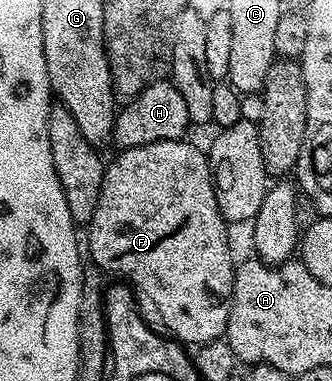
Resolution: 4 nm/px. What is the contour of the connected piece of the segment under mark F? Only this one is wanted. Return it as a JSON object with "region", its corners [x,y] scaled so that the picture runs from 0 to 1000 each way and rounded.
{"region":[[[545,365],[539,370],[479,370],[449,381],[410,381],[398,391],[377,391],[352,399],[352,404],[340,423],[328,420],[322,425],[313,467],[307,470],[307,501],[295,512],[295,543],[259,593],[259,609],[265,609],[259,664],[262,672],[265,664],[277,672],[274,693],[316,719],[352,717],[361,724],[352,730],[395,743],[425,772],[434,766],[446,777],[449,795],[482,819],[482,832],[494,840],[497,853],[491,861],[527,892],[557,908],[599,911],[636,895],[666,892],[687,869],[687,829],[699,803],[699,756],[705,753],[711,711],[705,682],[699,685],[699,654],[687,646],[687,601],[693,601],[693,591],[657,554],[651,493],[639,478],[639,441],[627,436],[617,394],[611,388],[599,391],[590,381],[575,381],[566,365]]]}

